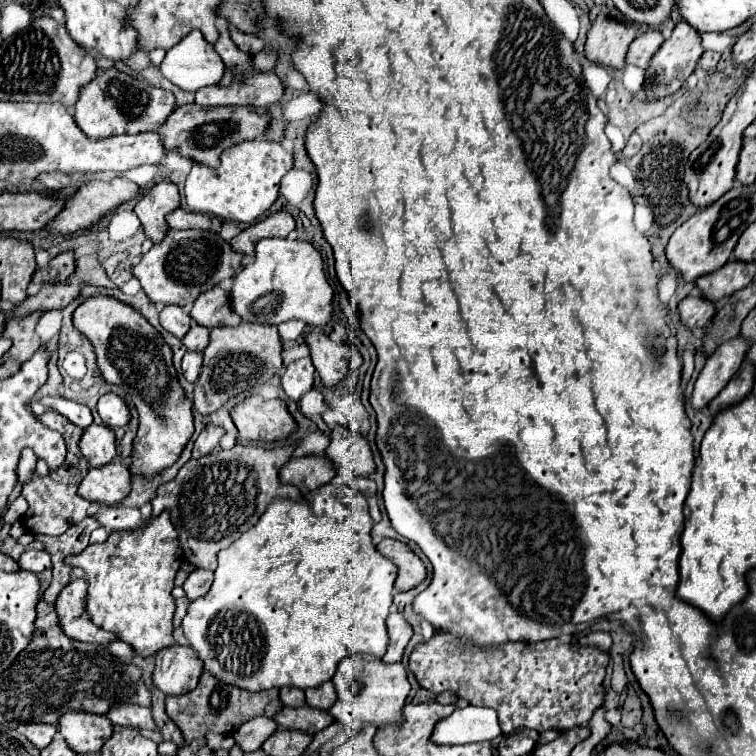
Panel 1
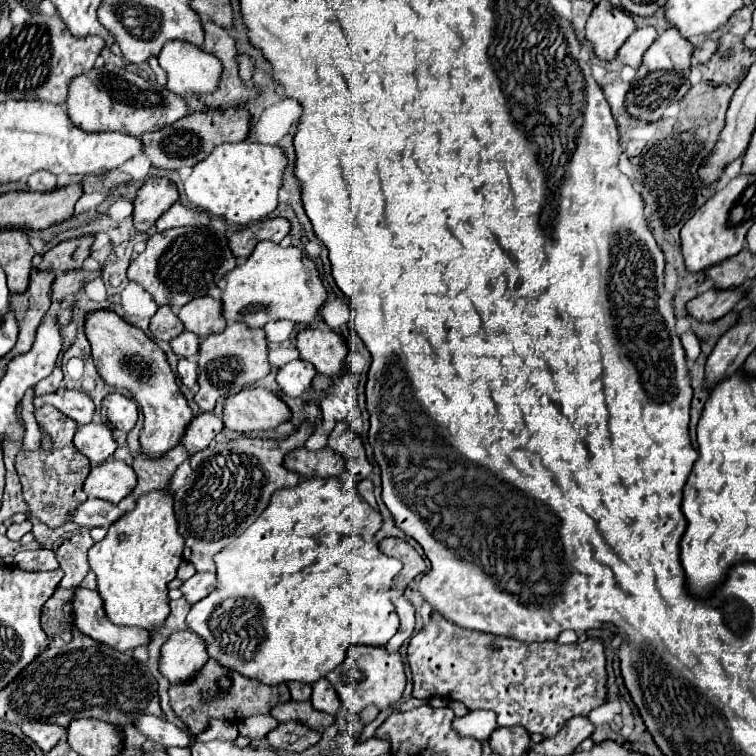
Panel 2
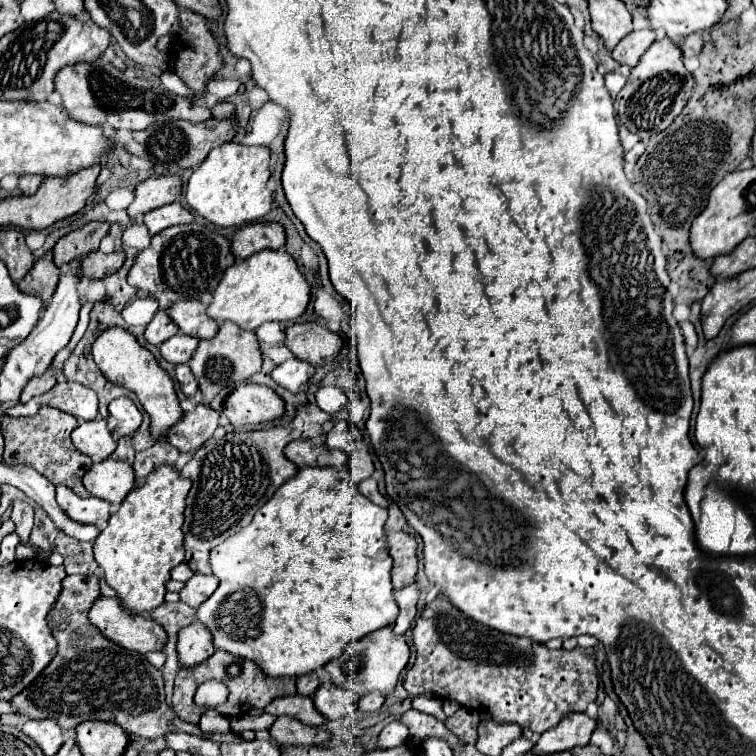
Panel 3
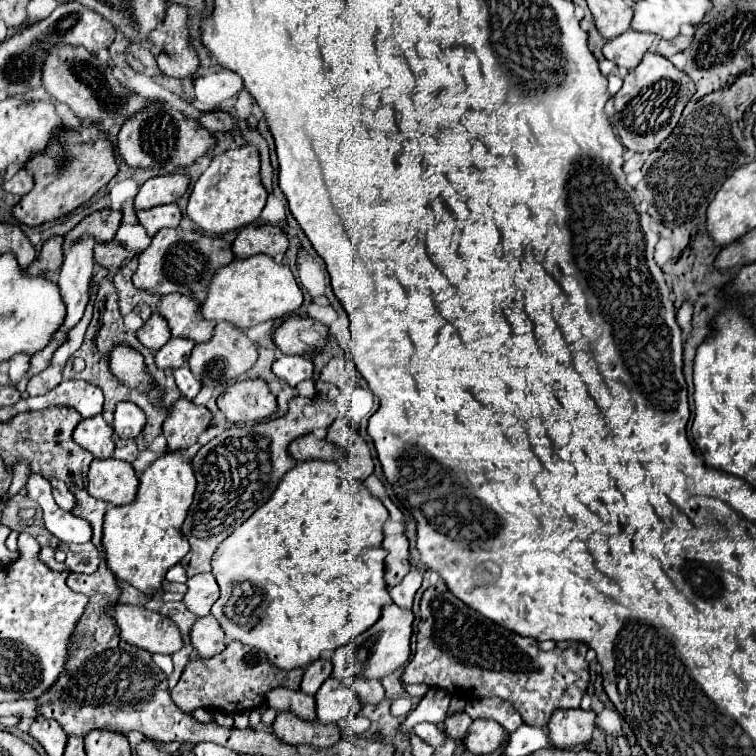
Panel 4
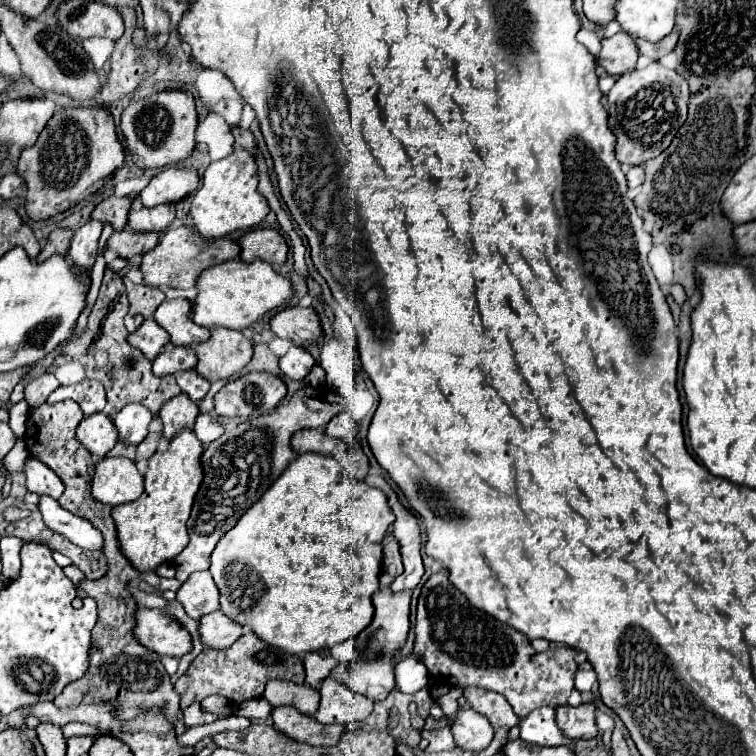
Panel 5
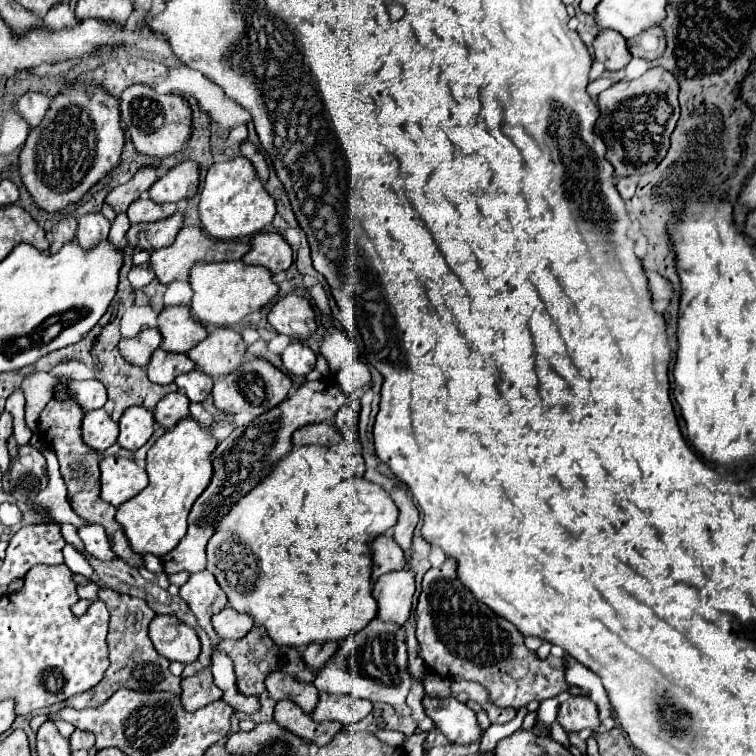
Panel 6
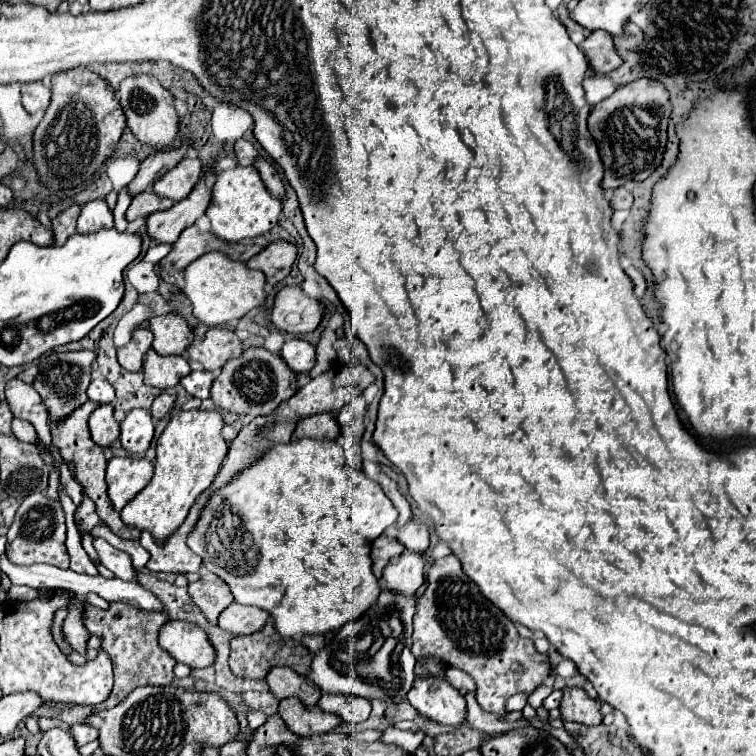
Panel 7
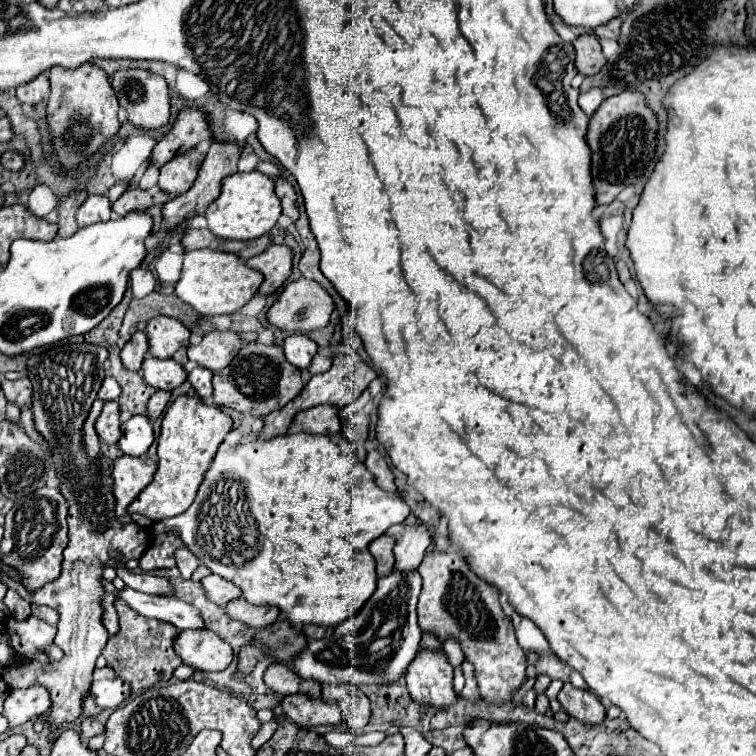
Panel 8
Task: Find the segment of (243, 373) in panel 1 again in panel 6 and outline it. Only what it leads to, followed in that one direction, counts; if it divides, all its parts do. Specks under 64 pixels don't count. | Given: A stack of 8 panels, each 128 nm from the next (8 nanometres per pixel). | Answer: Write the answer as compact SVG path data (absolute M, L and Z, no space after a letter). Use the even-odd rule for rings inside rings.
M216 328L198 346L194 346L188 356L196 366L212 378L230 374L236 370L246 354L246 344L242 336L230 328Z

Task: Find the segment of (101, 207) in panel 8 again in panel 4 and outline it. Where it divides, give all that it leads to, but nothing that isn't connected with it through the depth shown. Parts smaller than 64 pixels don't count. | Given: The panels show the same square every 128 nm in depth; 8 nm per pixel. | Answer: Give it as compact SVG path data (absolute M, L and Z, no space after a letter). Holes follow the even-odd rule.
M82 236L66 250L64 264L58 276L58 286L66 302L66 320L54 334L54 340L62 340L84 314L90 296L88 290L94 268L94 244L94 236Z

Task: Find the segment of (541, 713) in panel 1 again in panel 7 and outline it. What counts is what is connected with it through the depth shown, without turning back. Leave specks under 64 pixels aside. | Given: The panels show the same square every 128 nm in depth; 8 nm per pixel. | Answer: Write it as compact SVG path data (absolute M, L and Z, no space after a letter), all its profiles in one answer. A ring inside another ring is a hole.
M450 554L446 558L434 560L428 572L428 588L418 598L418 610L414 614L414 636L412 636L412 654L418 656L438 656L444 660L444 666L456 666L468 672L476 682L476 702L494 714L504 712L504 704L512 694L526 692L532 694L548 676L550 664L544 654L536 652L534 644L528 638L522 638L516 626L506 618L498 606L494 606L476 584L462 572L460 560Z

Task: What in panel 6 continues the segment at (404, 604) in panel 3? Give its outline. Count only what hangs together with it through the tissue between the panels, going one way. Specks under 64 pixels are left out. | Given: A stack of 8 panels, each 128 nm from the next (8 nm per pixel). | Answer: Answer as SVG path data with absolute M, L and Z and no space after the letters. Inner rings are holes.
M368 470L366 472L366 478L372 480L372 482L376 482L376 484L380 484L392 496L392 500L396 502L396 506L400 510L400 516L398 516L398 522L394 526L394 540L402 546L404 552L410 552L412 532L414 532L416 524L418 524L418 510L416 510L412 498L406 494L404 488L398 486L398 482L382 476L376 470Z

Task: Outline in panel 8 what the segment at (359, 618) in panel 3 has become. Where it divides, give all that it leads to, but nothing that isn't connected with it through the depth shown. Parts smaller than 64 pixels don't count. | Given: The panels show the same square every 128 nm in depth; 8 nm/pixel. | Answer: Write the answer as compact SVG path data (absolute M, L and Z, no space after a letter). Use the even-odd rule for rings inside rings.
M298 432L298 434L274 436L270 440L254 438L254 440L246 442L246 444L238 444L238 446L220 444L212 464L210 464L210 468L208 468L208 472L206 472L206 476L204 476L204 480L202 480L202 484L198 488L198 494L196 494L196 500L192 502L192 506L180 516L154 522L152 528L158 530L158 532L166 532L166 534L176 532L176 536L182 538L182 542L188 546L188 550L194 556L198 556L204 566L208 566L214 574L234 582L242 590L242 598L248 600L250 604L276 606L276 608L284 610L288 620L292 624L296 624L296 626L302 626L302 624L338 626L342 620L346 620L352 614L356 614L376 590L376 578L378 578L376 576L376 564L374 564L372 554L368 552L368 544L374 538L382 536L390 526L404 522L408 518L408 514L410 514L410 508L398 494L388 494L382 488L378 488L378 484L374 480L374 474L368 472L366 464L360 462L354 456L352 444L350 444L350 440L346 440L346 436L342 436L342 434L322 436L322 434Z

